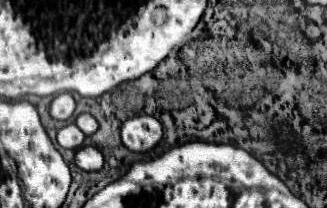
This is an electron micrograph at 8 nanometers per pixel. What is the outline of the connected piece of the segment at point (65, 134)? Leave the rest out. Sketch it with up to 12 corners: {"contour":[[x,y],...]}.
{"contour":[[76,125],[58,131],[64,149],[78,149],[86,135]]}

